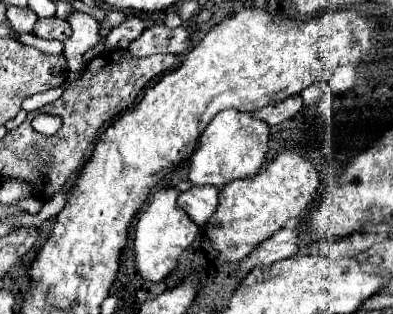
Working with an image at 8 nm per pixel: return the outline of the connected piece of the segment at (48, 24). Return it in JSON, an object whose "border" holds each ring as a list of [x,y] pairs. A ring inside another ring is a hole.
{"border":[[[48,17],[48,19],[38,19],[32,35],[42,37],[42,39],[58,39],[58,41],[66,41],[72,33],[70,23],[58,19],[58,17]]]}

